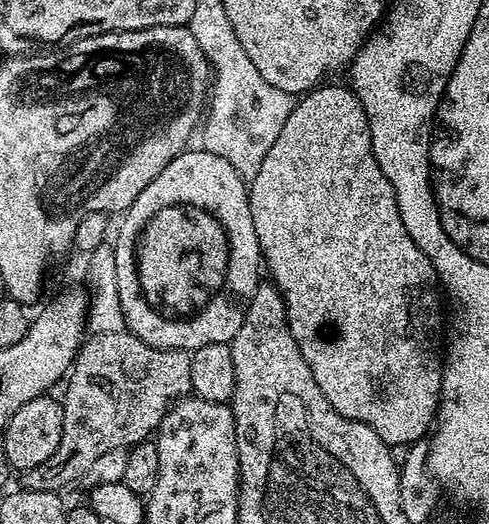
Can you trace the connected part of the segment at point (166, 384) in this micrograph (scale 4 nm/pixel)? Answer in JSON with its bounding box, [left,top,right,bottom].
[21,329,192,492]

